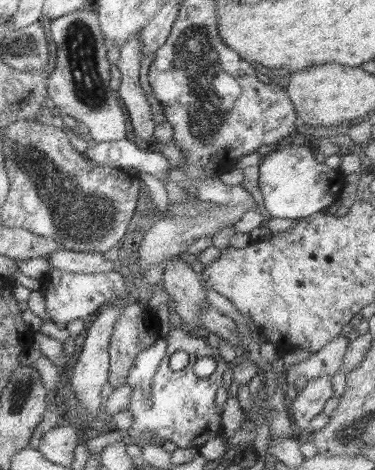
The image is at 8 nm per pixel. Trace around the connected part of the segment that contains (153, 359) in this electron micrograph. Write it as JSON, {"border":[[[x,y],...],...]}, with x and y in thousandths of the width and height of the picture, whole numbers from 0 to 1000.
{"border":[[[437,717],[427,719],[397,743],[373,749],[341,787],[336,815],[352,826],[363,819],[373,821],[389,847],[400,845],[405,806],[443,757],[445,743],[448,728]]]}

